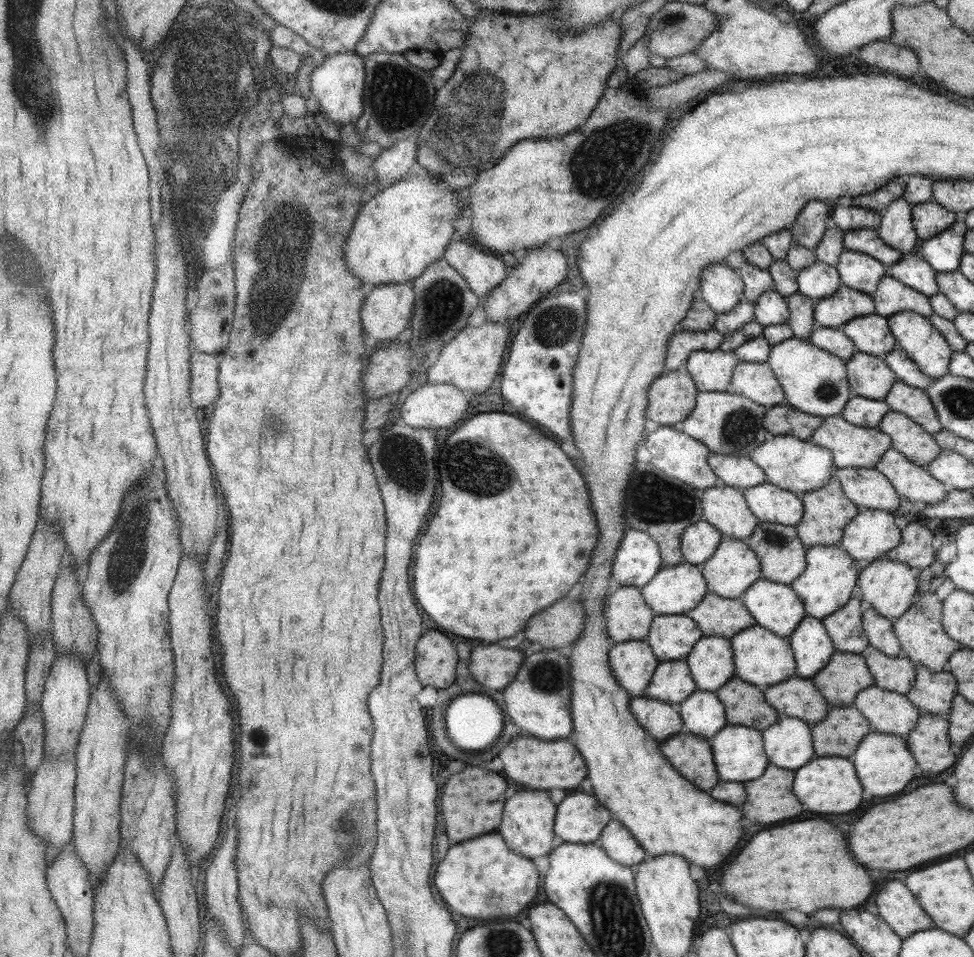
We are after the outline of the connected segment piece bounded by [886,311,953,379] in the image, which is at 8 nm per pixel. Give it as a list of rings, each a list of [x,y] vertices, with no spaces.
[[[901,311],[889,315],[886,319],[887,326],[894,336],[897,346],[906,353],[911,362],[915,363],[919,372],[934,379],[948,374],[947,368],[953,351],[941,334],[933,328],[928,317],[911,311]]]

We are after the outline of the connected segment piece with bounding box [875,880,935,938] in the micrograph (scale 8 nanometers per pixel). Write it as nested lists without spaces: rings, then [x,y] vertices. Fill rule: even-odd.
[[[899,880],[887,882],[875,894],[875,904],[877,904],[878,915],[901,938],[911,936],[913,932],[919,932],[925,928],[935,928],[931,918],[919,908],[917,900]]]

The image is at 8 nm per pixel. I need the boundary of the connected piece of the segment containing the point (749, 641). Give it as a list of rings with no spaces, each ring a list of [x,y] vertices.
[[[757,623],[733,635],[730,645],[734,660],[734,676],[753,686],[764,689],[795,674],[795,662],[788,637],[777,636]]]

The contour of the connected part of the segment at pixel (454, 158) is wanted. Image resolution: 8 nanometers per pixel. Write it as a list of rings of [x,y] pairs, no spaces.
[[[481,10],[481,13],[473,18],[472,26],[469,28],[465,44],[462,48],[461,56],[452,72],[452,75],[446,80],[446,84],[436,90],[433,99],[432,111],[428,114],[423,124],[417,128],[416,153],[415,160],[421,168],[425,168],[427,172],[439,174],[441,176],[448,172],[455,174],[471,174],[471,172],[479,172],[479,170],[487,170],[491,168],[491,160],[493,164],[497,164],[497,160],[507,152],[507,148],[511,148],[511,144],[527,139],[549,138],[552,136],[565,136],[568,132],[579,128],[583,124],[589,113],[595,108],[597,101],[601,98],[603,91],[606,89],[606,80],[615,68],[616,50],[620,39],[620,24],[614,18],[608,18],[605,22],[586,26],[582,30],[569,32],[569,34],[561,34],[560,19],[557,15],[553,15],[551,11],[547,13],[537,13],[535,15],[527,13],[499,13],[495,10]]]

